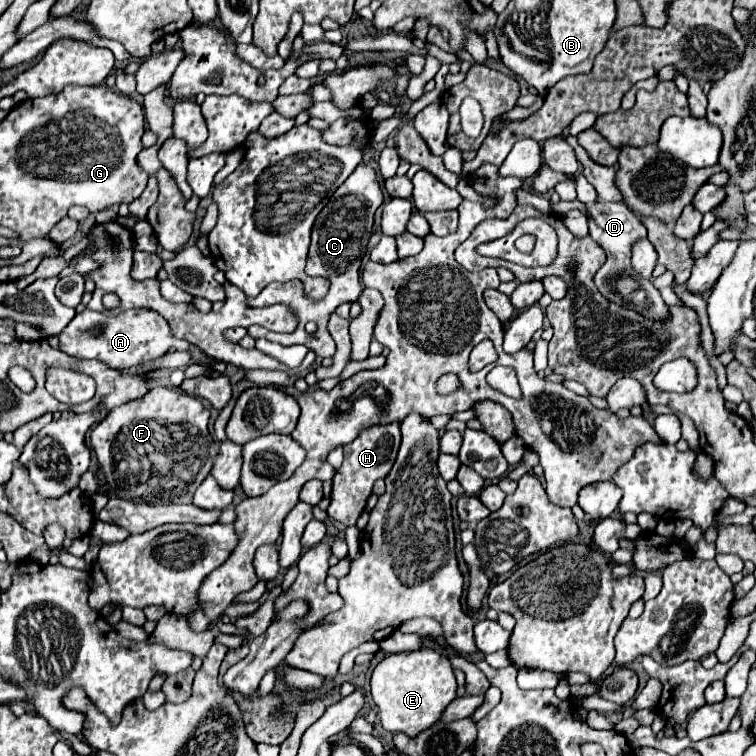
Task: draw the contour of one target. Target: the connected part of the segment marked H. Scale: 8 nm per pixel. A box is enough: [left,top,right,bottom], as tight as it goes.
[328,424,400,524]

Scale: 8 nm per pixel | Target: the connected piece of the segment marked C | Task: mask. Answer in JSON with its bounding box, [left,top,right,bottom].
[248,164,384,358]

